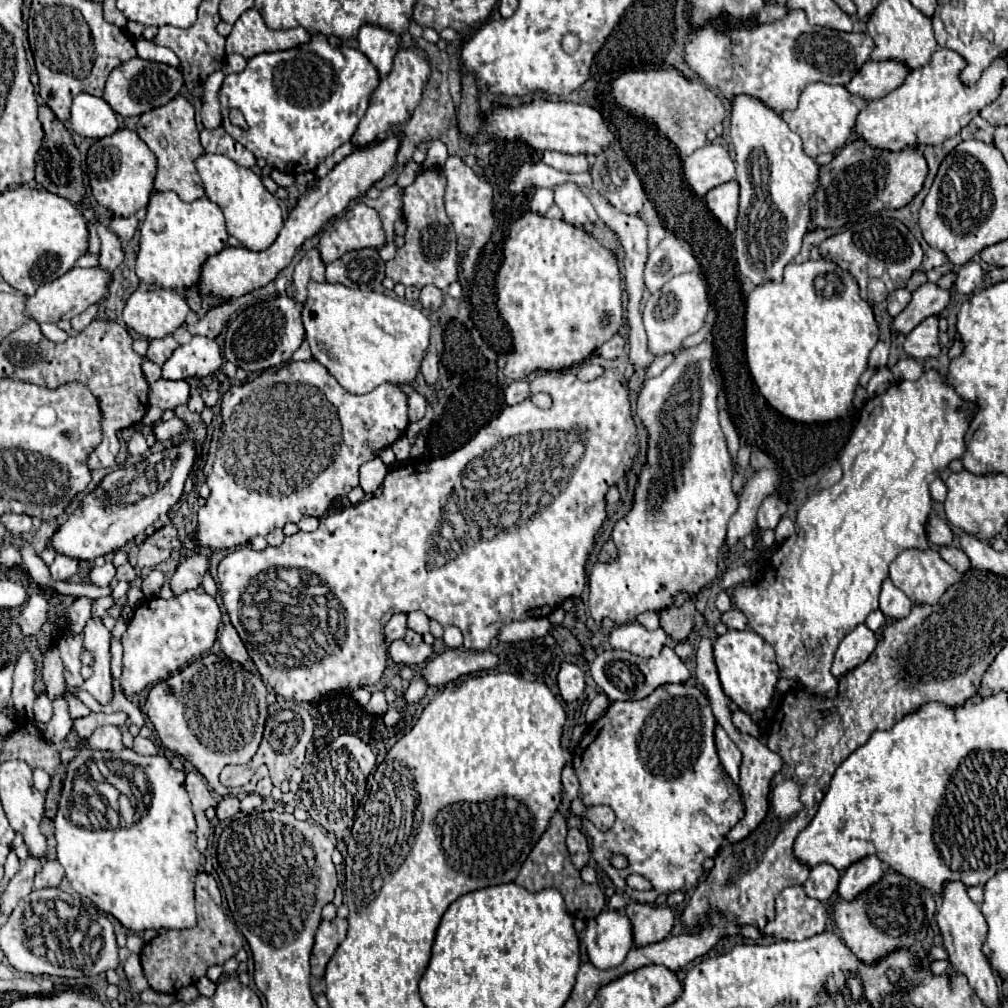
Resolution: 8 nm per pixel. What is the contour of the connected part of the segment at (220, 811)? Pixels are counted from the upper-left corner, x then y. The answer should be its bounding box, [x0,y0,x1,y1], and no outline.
[216,796,240,820]

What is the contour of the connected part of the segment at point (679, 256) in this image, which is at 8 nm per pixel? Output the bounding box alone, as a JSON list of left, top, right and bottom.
[644,234,698,292]

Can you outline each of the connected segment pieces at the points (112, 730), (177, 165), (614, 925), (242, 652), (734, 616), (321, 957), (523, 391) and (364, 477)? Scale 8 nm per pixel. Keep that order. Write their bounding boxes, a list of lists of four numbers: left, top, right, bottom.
[[86,726,122,752],[136,96,204,202],[584,910,634,970],[218,624,250,664],[722,608,746,630],[310,918,348,978],[504,380,530,404],[360,458,388,494]]

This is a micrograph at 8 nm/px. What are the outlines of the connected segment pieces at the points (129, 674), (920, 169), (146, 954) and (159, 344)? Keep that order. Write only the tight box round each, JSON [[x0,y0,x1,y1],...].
[[120,590,220,694],[812,140,928,228],[140,872,244,994],[146,336,178,366]]

